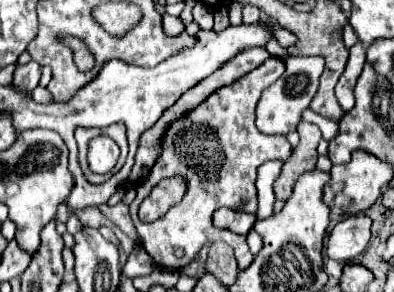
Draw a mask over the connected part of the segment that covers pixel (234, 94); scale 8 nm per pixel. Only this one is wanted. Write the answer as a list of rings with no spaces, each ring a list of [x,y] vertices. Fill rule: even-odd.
[[[270,58],[268,62],[260,64],[256,70],[248,72],[246,76],[238,78],[234,84],[224,86],[216,92],[212,92],[202,104],[192,108],[186,116],[170,122],[162,136],[162,154],[154,162],[148,178],[136,188],[138,196],[130,204],[130,214],[140,238],[142,248],[152,256],[156,266],[164,268],[174,268],[180,270],[184,268],[196,252],[204,246],[204,242],[216,242],[224,240],[234,248],[236,261],[239,270],[244,270],[250,266],[254,256],[250,254],[246,238],[240,234],[234,234],[230,230],[218,230],[212,224],[212,214],[226,206],[232,210],[242,210],[242,212],[256,212],[256,170],[260,164],[268,160],[282,160],[292,154],[292,146],[288,144],[286,138],[268,138],[258,132],[254,120],[256,120],[256,104],[260,100],[260,94],[264,88],[268,88],[272,82],[282,76],[282,62],[278,58]],[[180,176],[188,182],[188,192],[184,198],[172,206],[162,218],[146,224],[138,218],[138,208],[142,200],[152,192],[152,188],[164,180]],[[182,248],[184,256],[176,258],[174,250]]]

